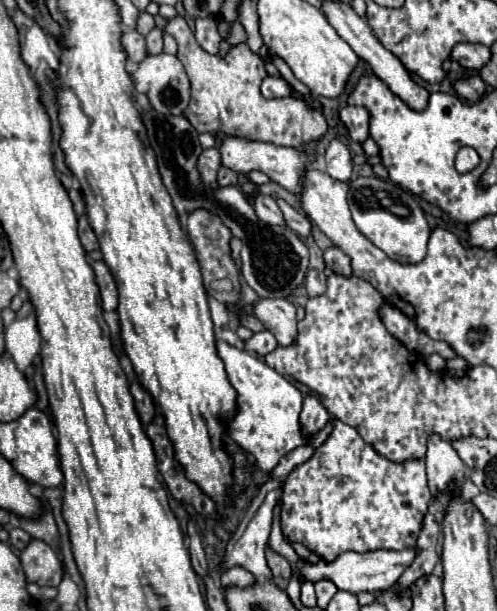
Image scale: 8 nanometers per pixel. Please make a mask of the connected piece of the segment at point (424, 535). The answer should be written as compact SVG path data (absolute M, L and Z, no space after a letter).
M427 512L423 518L423 528L419 532L419 540L417 540L417 556L411 562L411 566L403 572L403 576L399 578L399 588L407 590L417 578L431 574L433 566L439 560L439 524L437 520Z

